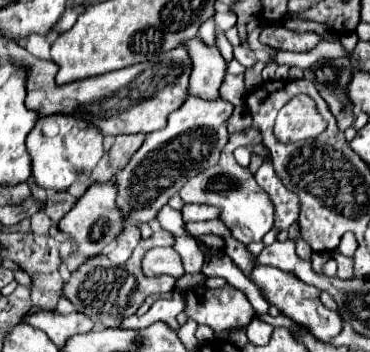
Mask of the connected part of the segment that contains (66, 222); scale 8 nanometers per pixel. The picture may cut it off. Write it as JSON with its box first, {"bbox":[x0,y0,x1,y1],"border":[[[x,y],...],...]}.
{"bbox":[59,179,127,271],"border":[[[111,179],[109,181],[95,181],[75,201],[73,209],[61,219],[59,229],[69,233],[77,241],[77,251],[69,259],[63,259],[63,263],[67,265],[69,271],[77,269],[77,265],[81,265],[81,261],[87,261],[89,257],[95,257],[97,253],[101,253],[121,233],[121,229],[123,229],[123,225],[127,221],[127,215],[117,207],[117,193],[119,191],[117,191],[115,181],[111,181]]]}

